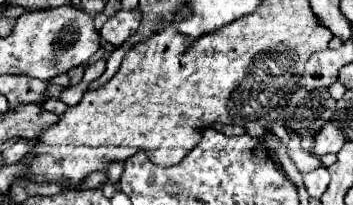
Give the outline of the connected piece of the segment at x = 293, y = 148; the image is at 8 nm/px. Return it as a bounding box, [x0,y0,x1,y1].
[288,134,322,173]

